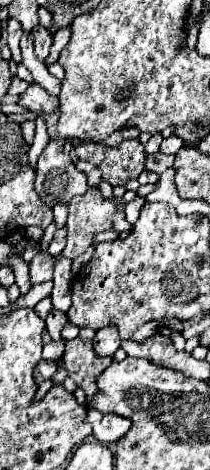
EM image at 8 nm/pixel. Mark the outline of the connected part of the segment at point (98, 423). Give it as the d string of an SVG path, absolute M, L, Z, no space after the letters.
M87 408L85 422L93 426L93 436L101 444L117 442L131 428L131 420L117 414L101 414L99 410L93 410L93 408Z

